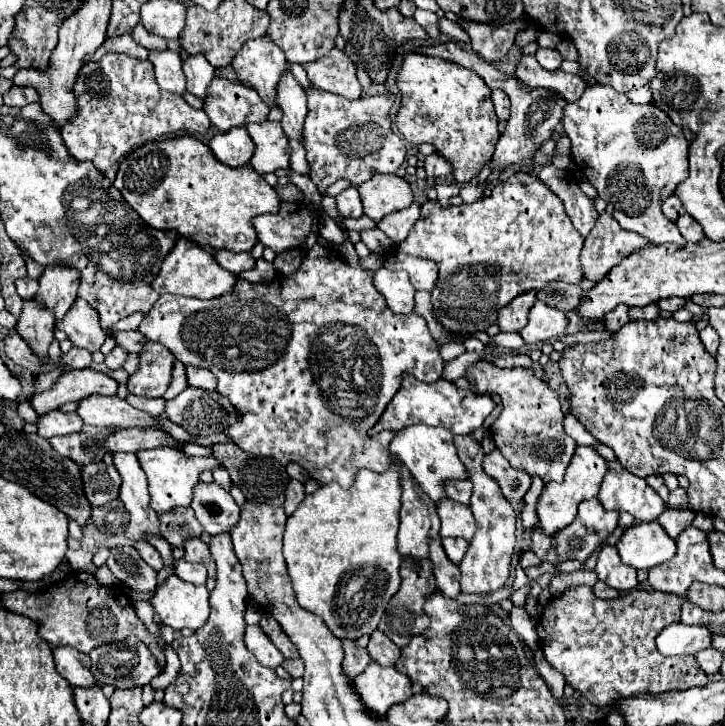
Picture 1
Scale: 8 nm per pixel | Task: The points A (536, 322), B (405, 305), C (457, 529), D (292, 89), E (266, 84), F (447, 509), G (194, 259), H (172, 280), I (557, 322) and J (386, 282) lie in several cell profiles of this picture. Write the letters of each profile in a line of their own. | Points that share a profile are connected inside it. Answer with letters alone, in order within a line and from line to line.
A I
B J
C F
D
E
G H

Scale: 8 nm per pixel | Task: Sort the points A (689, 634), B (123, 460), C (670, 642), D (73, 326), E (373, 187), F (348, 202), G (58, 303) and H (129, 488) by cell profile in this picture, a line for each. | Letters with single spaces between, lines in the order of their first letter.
A C
B H
D
E
F
G

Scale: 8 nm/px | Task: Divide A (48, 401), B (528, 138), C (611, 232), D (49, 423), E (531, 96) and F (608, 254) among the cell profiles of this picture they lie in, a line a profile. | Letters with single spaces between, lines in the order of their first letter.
A
B E
C F
D

